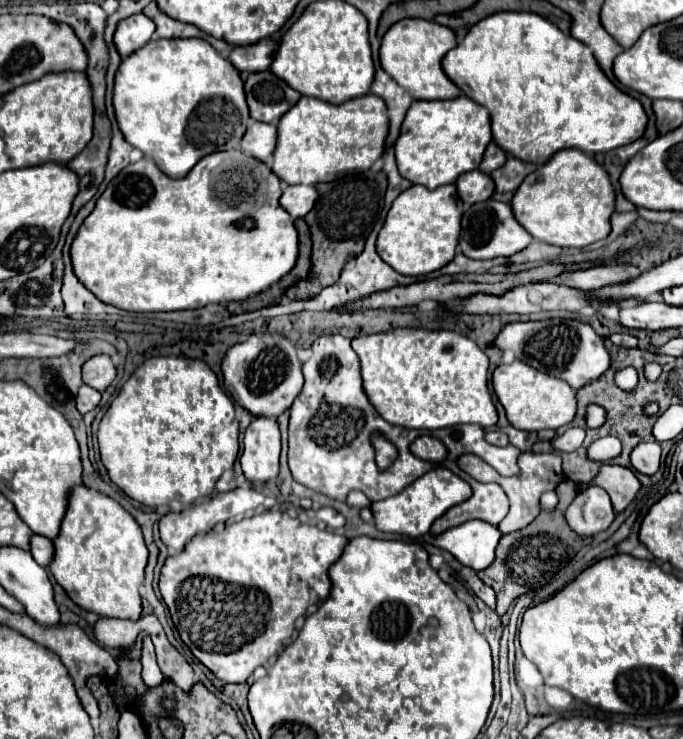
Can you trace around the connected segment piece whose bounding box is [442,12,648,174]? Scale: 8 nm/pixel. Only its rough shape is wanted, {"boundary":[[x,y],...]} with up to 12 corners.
{"boundary":[[496,12],[442,58],[506,154],[608,152],[646,112],[588,46]]}

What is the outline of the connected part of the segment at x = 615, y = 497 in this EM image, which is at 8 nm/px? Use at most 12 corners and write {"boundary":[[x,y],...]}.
{"boundary":[[606,463],[584,491],[599,486],[622,512],[640,490],[632,468]]}

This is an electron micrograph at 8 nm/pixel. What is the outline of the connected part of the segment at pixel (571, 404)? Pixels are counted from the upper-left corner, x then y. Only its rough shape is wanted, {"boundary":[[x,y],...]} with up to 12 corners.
{"boundary":[[522,360],[500,364],[492,386],[518,430],[558,430],[576,390]]}

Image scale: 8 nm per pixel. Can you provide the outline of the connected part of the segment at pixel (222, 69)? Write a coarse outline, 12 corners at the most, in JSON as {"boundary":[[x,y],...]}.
{"boundary":[[150,40],[112,94],[170,178],[234,148],[238,70],[204,40]]}

